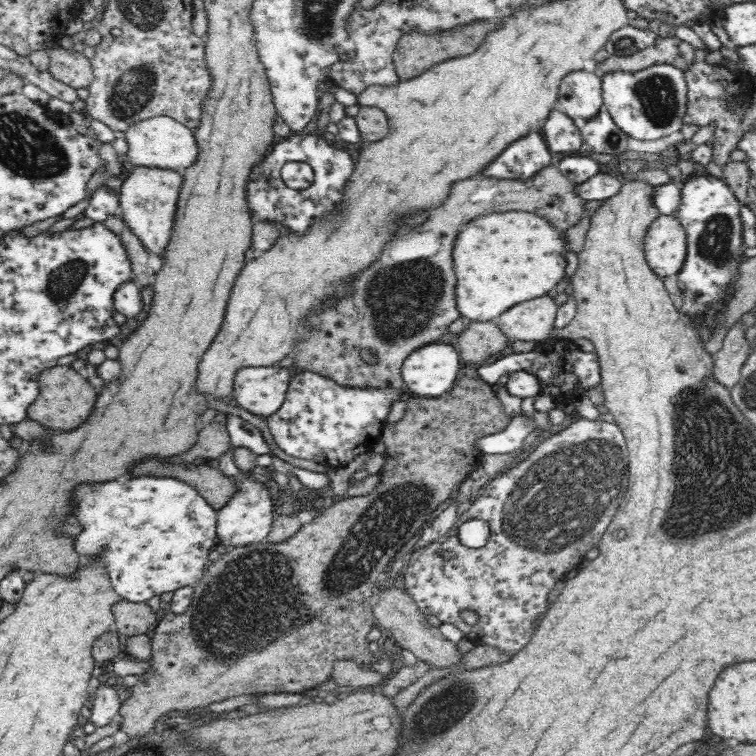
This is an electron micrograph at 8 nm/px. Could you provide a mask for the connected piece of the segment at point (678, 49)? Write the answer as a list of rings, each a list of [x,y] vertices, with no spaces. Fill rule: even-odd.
[[[658,37],[654,46],[626,56],[610,55],[597,63],[595,71],[600,75],[612,71],[634,72],[656,63],[672,64],[686,70],[695,61],[695,48],[678,37]]]

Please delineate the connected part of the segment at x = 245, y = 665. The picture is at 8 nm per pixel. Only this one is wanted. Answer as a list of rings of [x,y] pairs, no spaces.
[[[464,378],[457,380],[452,389],[442,393],[437,397],[420,397],[411,396],[406,401],[405,413],[401,420],[396,423],[388,423],[384,425],[381,432],[380,440],[386,445],[384,460],[385,463],[380,470],[380,481],[378,486],[374,488],[374,492],[366,494],[366,496],[358,496],[356,498],[346,498],[334,503],[330,508],[325,509],[320,515],[314,517],[303,528],[282,543],[260,542],[256,544],[248,544],[248,546],[238,546],[238,548],[230,549],[227,553],[223,553],[217,560],[207,565],[202,580],[199,580],[193,587],[193,599],[190,608],[187,608],[182,614],[174,614],[173,612],[165,612],[160,615],[156,622],[157,627],[151,637],[152,662],[151,667],[143,674],[141,681],[138,681],[131,689],[130,697],[121,702],[117,721],[120,723],[119,730],[122,730],[128,738],[136,738],[138,736],[146,736],[144,732],[140,732],[138,722],[156,722],[162,713],[192,710],[192,708],[200,708],[200,706],[208,706],[212,702],[218,702],[232,696],[240,696],[242,694],[265,694],[270,692],[299,692],[304,693],[314,687],[319,687],[325,680],[329,680],[332,676],[332,668],[336,660],[354,661],[360,668],[367,669],[368,665],[376,662],[382,652],[377,655],[370,653],[368,649],[369,641],[366,635],[374,626],[373,605],[372,600],[374,593],[372,588],[379,580],[379,574],[385,571],[389,565],[392,556],[396,552],[406,549],[418,537],[422,528],[424,528],[435,516],[436,507],[442,504],[448,498],[454,496],[454,492],[458,490],[459,485],[469,478],[472,471],[480,464],[482,465],[483,452],[477,447],[477,440],[483,436],[490,436],[490,433],[497,433],[499,430],[505,429],[509,423],[509,417],[504,413],[502,404],[493,394],[491,386],[482,380]]]

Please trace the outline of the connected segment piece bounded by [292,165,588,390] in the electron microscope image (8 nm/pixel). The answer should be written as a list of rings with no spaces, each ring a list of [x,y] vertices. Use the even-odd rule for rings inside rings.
[[[558,165],[547,166],[546,168],[539,170],[534,174],[534,176],[530,176],[528,180],[510,180],[509,178],[498,180],[491,176],[477,176],[476,178],[472,178],[472,180],[460,180],[458,184],[454,184],[454,188],[450,188],[450,196],[446,198],[446,202],[444,202],[442,206],[438,206],[438,208],[434,208],[434,210],[432,210],[430,220],[416,228],[414,236],[402,236],[402,238],[397,237],[389,240],[388,244],[384,246],[381,256],[378,256],[378,260],[376,260],[374,264],[370,264],[370,268],[366,268],[364,272],[360,272],[360,274],[358,274],[358,278],[354,278],[354,280],[352,280],[350,288],[344,292],[346,296],[342,296],[342,298],[338,298],[338,300],[328,300],[328,302],[324,302],[324,304],[320,306],[320,310],[322,310],[322,312],[320,312],[320,314],[312,314],[310,324],[308,324],[308,326],[312,326],[312,330],[310,330],[310,332],[308,332],[308,334],[298,342],[300,346],[296,344],[296,352],[294,352],[296,356],[294,356],[294,366],[292,367],[292,370],[294,372],[304,370],[317,372],[322,376],[326,376],[326,378],[334,380],[336,384],[349,388],[369,387],[372,389],[403,390],[404,380],[401,376],[401,365],[406,358],[408,358],[408,355],[417,351],[418,348],[422,348],[427,344],[432,344],[432,342],[443,342],[443,337],[448,332],[448,326],[461,317],[458,308],[456,308],[456,294],[454,294],[454,290],[456,290],[456,276],[454,276],[454,266],[452,266],[452,248],[454,248],[454,244],[456,244],[456,236],[458,236],[458,232],[460,232],[460,224],[466,224],[466,222],[474,220],[474,218],[476,218],[476,216],[480,216],[480,214],[492,214],[492,212],[510,212],[510,210],[536,212],[536,214],[546,218],[546,221],[550,221],[554,227],[558,227],[558,229],[564,233],[568,228],[578,223],[578,221],[584,216],[583,205],[588,201],[578,196],[575,188],[576,184],[561,173]],[[362,350],[371,350],[371,352],[374,352],[376,364],[368,364],[366,360],[363,360],[362,356],[360,356],[360,352],[362,352]]]

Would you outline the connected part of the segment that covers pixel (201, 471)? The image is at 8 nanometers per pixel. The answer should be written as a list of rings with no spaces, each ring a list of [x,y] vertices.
[[[152,458],[136,464],[130,472],[134,477],[155,476],[172,477],[186,481],[196,489],[200,496],[204,497],[216,510],[226,506],[226,503],[238,490],[236,479],[226,476],[220,469],[208,465],[204,461],[197,466],[194,463],[182,465],[182,463],[166,463],[162,458]]]

